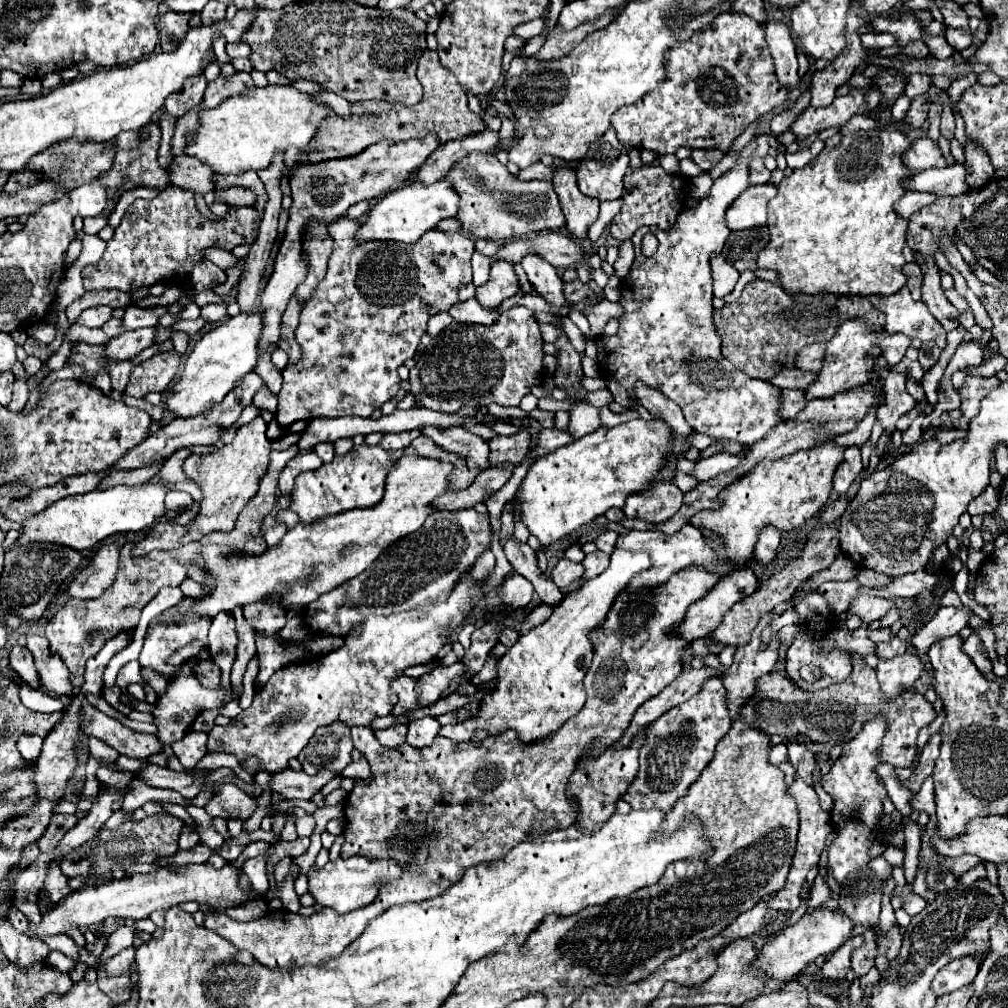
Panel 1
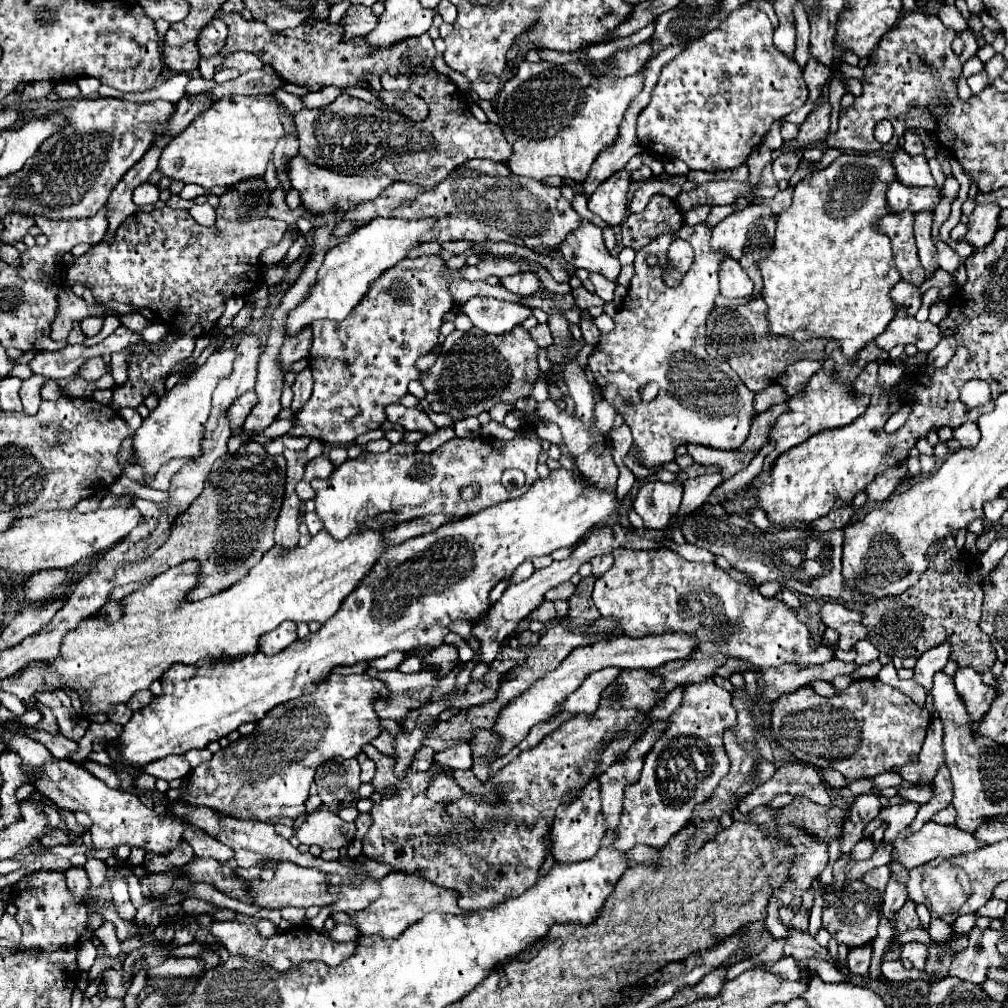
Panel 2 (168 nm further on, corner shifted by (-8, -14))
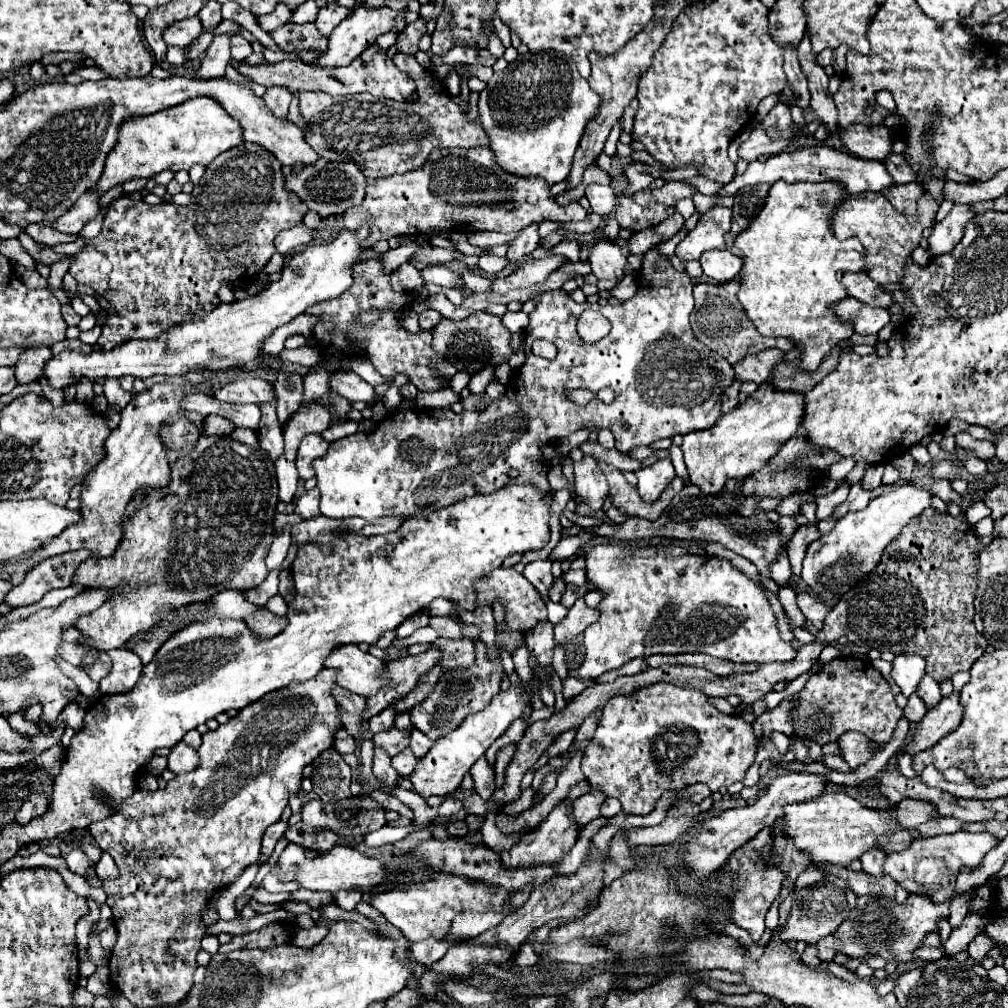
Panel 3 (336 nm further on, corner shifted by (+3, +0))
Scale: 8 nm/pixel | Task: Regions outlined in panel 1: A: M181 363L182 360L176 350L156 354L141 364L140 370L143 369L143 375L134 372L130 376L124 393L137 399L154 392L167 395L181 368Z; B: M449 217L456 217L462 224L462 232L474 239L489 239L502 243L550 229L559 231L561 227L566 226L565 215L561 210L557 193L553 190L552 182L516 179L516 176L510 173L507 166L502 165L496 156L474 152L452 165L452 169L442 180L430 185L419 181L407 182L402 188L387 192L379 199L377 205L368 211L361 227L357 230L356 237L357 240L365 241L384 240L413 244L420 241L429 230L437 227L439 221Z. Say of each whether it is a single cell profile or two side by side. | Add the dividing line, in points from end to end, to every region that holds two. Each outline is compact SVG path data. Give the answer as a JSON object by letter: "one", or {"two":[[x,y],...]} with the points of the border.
{"A":"one","B":{"two":[[443,179],[458,194],[459,206],[456,216]]}}

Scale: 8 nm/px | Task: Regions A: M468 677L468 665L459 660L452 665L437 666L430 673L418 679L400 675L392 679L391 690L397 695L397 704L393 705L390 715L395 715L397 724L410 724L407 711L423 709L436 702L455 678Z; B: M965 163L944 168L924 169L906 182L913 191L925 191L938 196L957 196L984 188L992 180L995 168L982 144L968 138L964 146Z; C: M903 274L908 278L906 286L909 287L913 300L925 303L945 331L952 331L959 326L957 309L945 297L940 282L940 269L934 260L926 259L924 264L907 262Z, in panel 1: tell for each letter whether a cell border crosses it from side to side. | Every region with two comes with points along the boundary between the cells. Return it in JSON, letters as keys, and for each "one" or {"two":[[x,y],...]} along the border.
{"A":{"two":[[418,679],[420,686],[419,701],[424,705]]},"B":{"two":[[964,164],[965,182],[970,190]]},"C":{"two":[[920,264],[923,277],[921,281],[921,300]]}}

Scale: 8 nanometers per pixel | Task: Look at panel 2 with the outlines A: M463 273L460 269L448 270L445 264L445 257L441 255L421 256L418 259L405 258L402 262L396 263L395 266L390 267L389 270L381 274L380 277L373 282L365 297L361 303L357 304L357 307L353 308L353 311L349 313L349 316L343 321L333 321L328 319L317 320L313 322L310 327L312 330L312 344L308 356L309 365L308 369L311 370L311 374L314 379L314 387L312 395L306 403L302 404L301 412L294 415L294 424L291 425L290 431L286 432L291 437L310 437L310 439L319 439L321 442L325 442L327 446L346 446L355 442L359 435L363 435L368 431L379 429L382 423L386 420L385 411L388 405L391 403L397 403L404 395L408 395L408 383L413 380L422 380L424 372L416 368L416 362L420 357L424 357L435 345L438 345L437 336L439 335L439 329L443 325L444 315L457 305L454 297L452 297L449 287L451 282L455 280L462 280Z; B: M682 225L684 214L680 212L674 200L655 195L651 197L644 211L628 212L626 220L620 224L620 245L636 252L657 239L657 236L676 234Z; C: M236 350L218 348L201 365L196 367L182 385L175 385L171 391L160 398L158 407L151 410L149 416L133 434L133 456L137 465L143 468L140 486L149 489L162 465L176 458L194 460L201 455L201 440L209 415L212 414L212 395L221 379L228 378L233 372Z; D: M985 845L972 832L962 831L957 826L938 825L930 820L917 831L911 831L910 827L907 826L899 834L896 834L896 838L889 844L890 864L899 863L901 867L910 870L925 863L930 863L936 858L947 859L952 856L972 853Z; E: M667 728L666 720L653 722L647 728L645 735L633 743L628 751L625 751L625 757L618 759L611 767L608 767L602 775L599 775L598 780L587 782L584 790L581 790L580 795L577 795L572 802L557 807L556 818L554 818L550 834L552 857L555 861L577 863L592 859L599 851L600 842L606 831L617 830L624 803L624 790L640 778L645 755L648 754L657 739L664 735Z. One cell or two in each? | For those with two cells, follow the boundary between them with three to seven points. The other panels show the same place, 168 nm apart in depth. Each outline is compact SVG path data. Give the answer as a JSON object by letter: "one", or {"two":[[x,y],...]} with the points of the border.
{"A":"one","B":"one","C":"one","D":"one","E":{"two":[[598,780],[600,813],[608,829]]}}

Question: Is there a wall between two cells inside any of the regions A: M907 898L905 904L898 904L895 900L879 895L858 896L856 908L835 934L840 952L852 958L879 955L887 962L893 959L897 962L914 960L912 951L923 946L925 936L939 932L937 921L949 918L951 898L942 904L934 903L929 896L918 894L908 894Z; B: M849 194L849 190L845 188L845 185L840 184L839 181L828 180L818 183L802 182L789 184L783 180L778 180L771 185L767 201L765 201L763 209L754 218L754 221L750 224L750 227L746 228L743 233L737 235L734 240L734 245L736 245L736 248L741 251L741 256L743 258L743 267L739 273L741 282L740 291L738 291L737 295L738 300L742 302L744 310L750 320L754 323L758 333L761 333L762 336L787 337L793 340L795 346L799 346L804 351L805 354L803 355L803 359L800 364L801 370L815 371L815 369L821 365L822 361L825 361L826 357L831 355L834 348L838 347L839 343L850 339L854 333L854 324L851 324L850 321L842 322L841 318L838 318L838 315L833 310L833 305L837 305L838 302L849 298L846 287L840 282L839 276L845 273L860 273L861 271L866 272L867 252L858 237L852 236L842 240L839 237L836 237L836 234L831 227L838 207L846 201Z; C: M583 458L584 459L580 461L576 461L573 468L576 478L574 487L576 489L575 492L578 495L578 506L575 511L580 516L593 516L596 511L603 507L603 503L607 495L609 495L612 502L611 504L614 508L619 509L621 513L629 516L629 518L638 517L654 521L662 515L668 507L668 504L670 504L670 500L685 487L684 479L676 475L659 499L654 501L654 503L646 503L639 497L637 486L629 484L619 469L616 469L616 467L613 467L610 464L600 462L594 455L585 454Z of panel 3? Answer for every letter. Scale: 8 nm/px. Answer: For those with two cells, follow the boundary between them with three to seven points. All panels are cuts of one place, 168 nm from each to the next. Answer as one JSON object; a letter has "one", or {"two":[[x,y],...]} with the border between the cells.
{"A":"one","B":"one","C":{"two":[[601,462],[601,472],[607,480],[609,494]]}}

